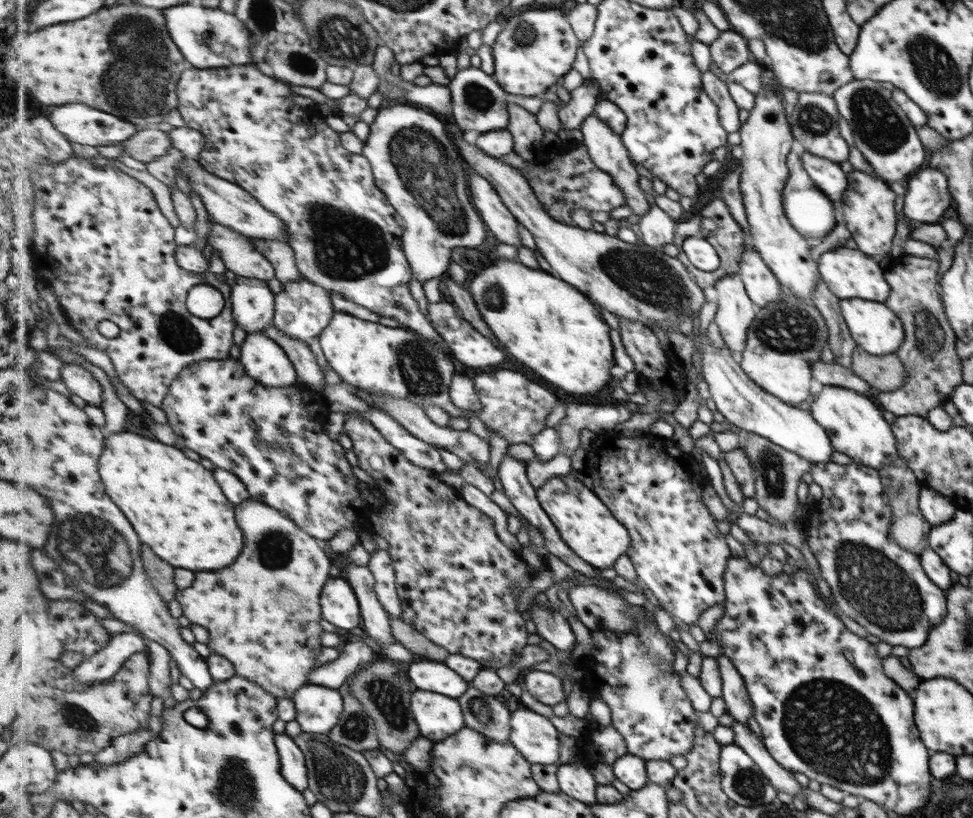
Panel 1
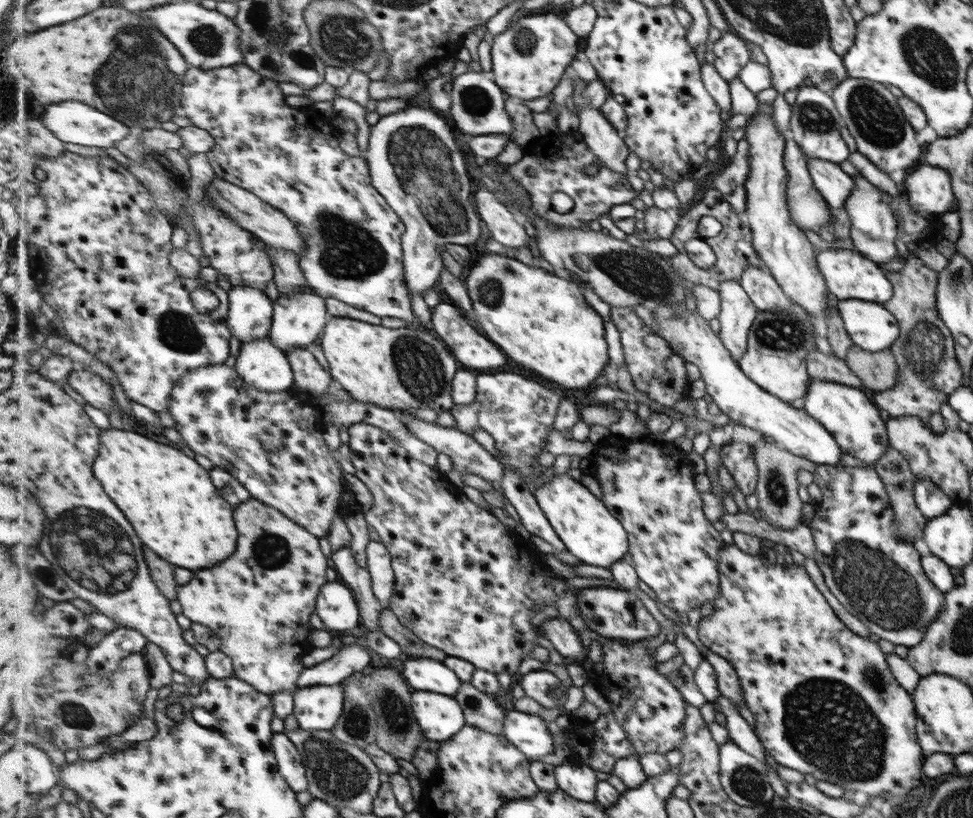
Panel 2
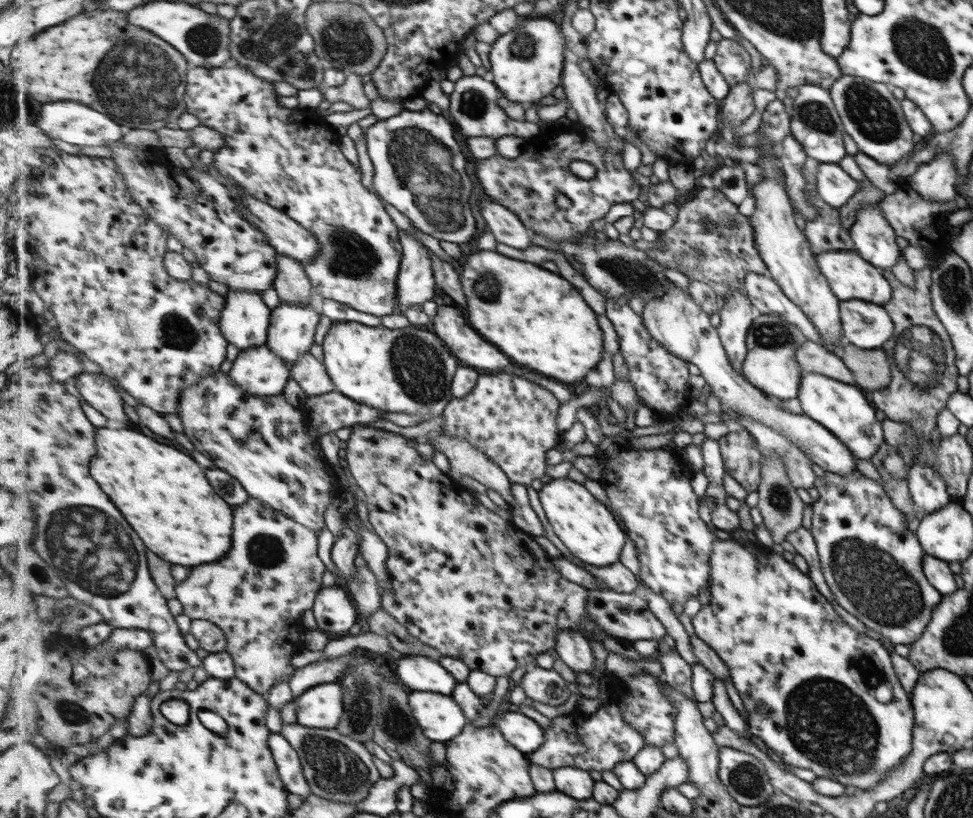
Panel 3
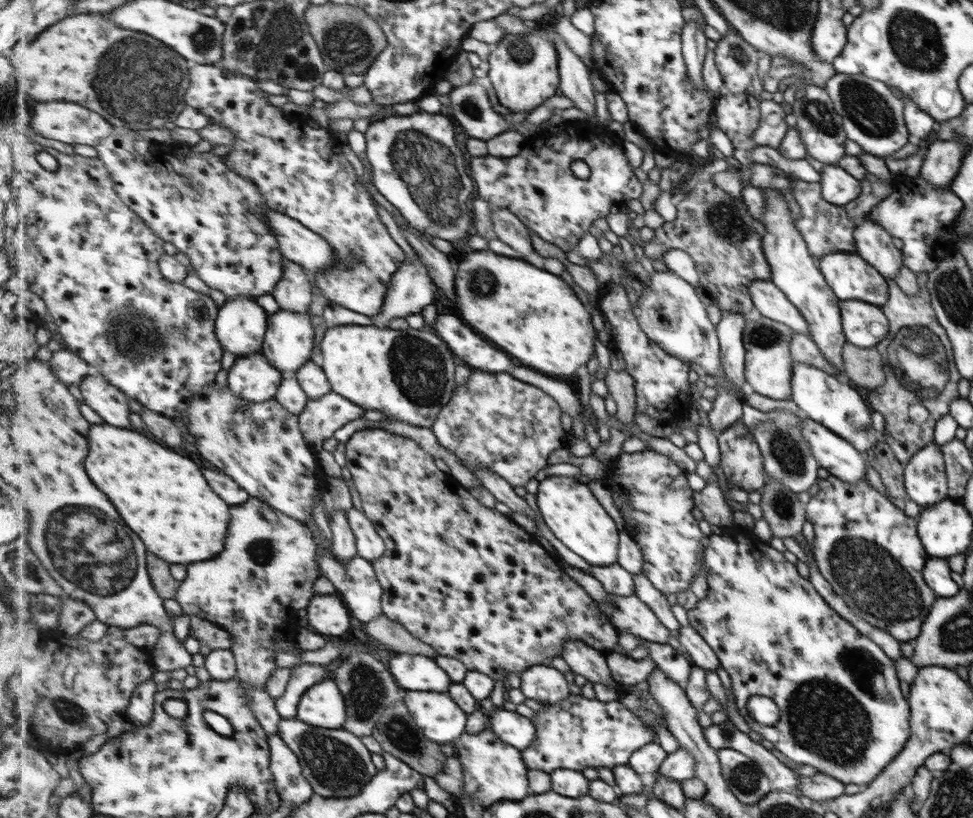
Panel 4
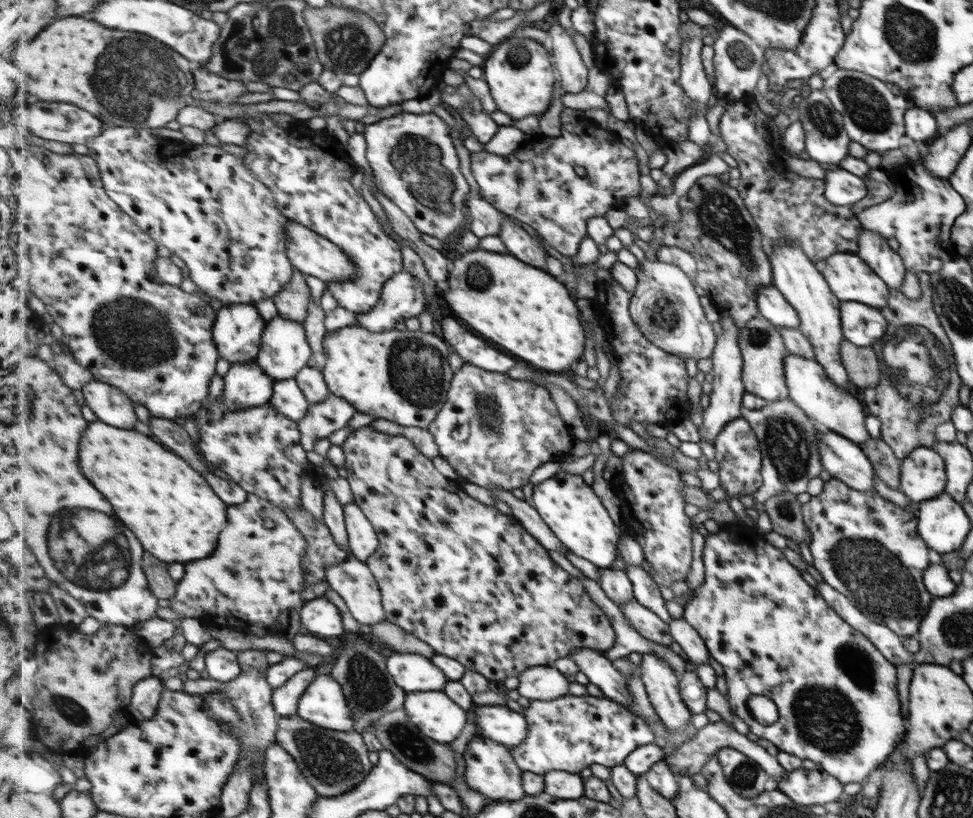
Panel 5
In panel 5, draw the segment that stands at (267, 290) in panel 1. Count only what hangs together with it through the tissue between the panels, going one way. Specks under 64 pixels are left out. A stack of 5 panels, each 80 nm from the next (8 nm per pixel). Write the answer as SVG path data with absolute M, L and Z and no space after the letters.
M255 304L222 306L213 329L220 355L230 364L255 360L266 327L267 321Z

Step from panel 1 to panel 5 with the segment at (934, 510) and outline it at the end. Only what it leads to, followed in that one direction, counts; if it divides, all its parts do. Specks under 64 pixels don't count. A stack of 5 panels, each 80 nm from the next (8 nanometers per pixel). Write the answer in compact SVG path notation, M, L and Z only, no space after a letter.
M917 447L901 459L899 486L909 501L917 504L944 492L944 462L933 448Z

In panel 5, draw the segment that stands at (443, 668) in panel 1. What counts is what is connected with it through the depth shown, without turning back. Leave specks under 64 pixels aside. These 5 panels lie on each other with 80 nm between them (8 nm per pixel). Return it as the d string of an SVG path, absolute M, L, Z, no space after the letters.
M393 654L388 666L405 692L443 691L450 681L441 668L422 654Z

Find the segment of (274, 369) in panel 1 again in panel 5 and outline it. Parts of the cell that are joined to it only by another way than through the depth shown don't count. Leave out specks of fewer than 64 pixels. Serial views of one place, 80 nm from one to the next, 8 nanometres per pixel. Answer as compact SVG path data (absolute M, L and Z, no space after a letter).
M255 360L231 364L223 380L221 399L226 400L228 409L232 411L252 409L271 402L277 381Z

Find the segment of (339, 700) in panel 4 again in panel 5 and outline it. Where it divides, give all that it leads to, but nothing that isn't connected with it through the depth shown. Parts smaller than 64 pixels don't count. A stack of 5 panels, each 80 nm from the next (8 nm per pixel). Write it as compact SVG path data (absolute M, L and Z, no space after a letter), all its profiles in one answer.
M317 675L301 697L298 715L328 730L353 732L356 719L348 696L336 677Z

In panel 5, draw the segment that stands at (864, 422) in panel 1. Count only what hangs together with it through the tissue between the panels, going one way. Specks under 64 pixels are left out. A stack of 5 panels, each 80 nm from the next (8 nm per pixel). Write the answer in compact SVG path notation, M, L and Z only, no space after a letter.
M787 352L784 356L784 380L788 387L787 397L795 401L823 429L836 432L839 436L844 436L858 446L860 446L860 442L870 437L867 429L863 426L865 414L863 414L863 408L859 410L859 402L851 394L845 394L845 391L828 377L817 361Z

